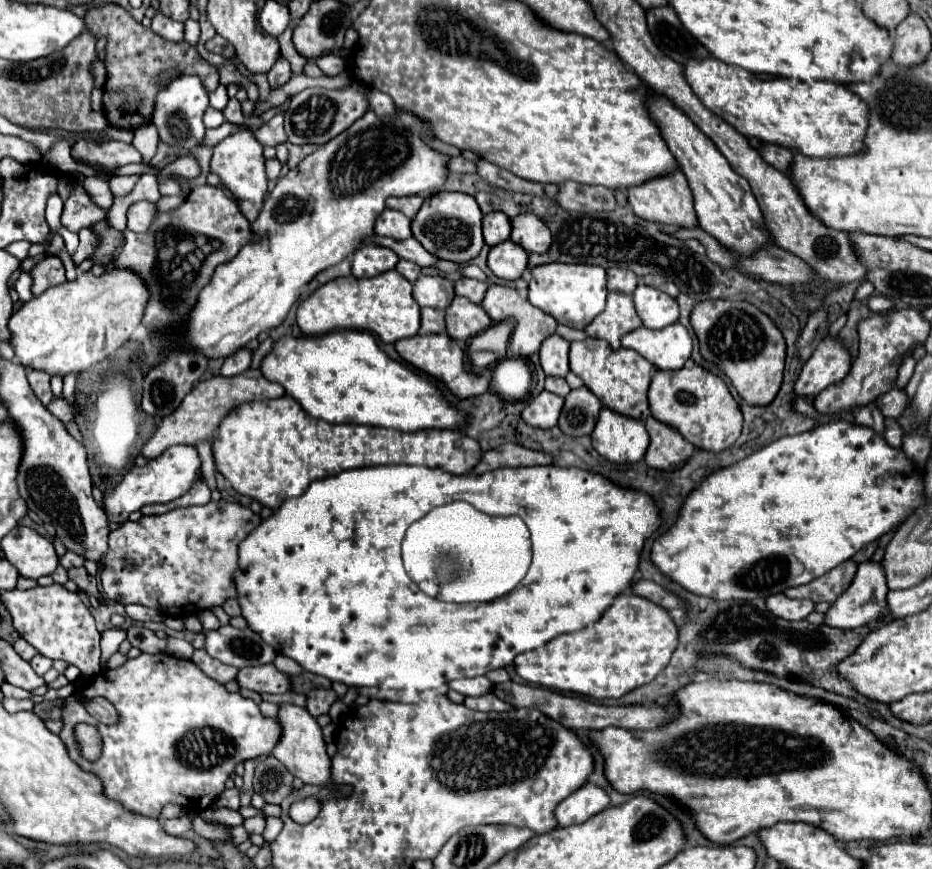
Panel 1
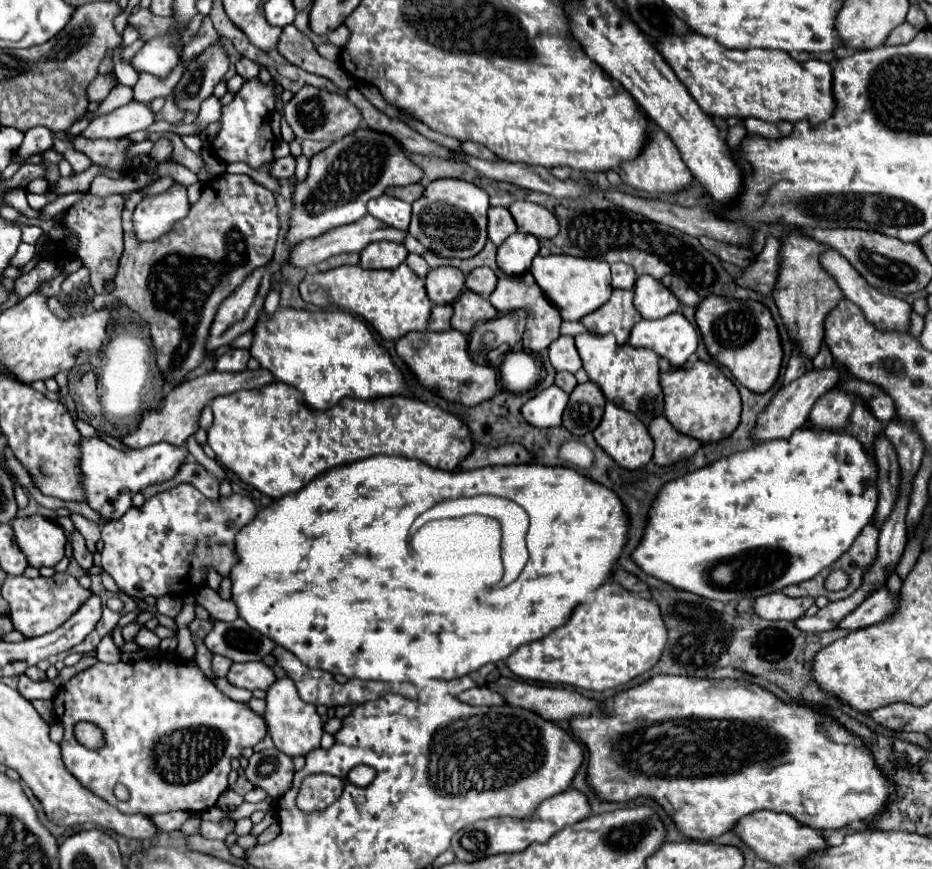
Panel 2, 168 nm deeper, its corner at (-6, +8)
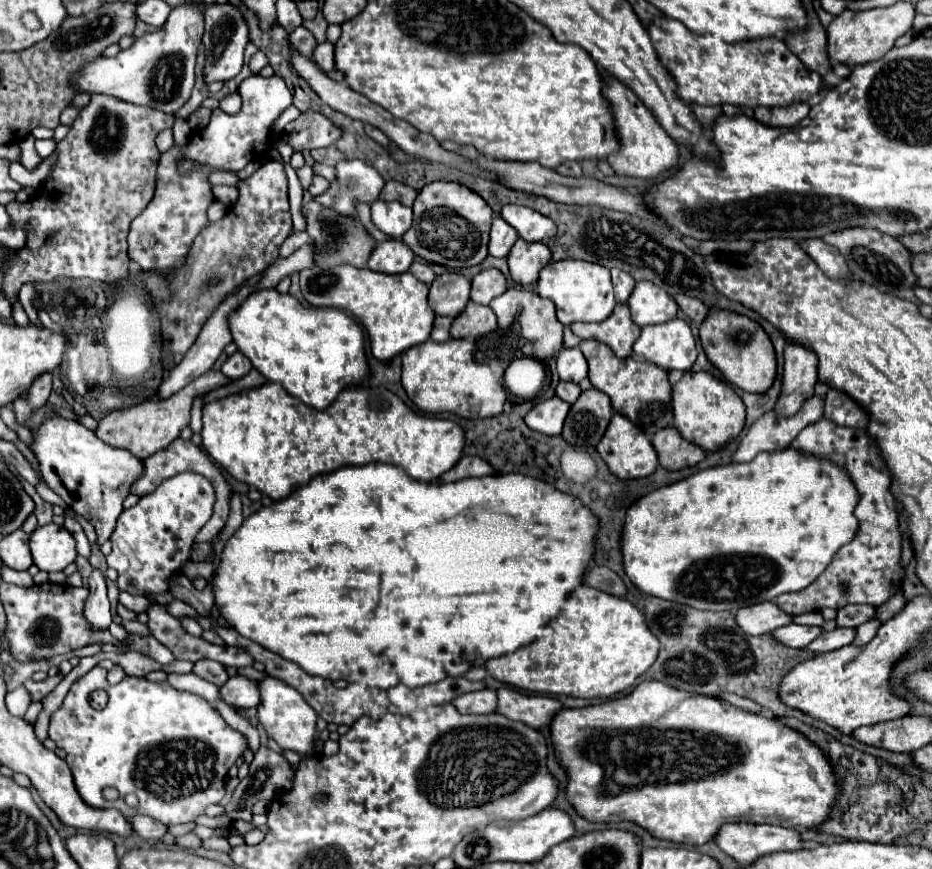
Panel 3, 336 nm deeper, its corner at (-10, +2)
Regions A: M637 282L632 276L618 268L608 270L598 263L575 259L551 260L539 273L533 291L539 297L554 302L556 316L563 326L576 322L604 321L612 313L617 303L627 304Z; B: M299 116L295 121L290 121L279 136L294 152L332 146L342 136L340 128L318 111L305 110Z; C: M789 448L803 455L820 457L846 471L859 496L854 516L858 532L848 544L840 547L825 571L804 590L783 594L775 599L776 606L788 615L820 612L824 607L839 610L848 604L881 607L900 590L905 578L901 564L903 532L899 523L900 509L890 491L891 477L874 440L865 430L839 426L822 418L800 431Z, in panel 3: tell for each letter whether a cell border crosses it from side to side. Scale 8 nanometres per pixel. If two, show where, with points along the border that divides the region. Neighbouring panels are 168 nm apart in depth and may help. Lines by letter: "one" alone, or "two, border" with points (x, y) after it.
A: two, border (611, 270), (610, 281), (614, 299), (617, 302)
B: one
C: one

